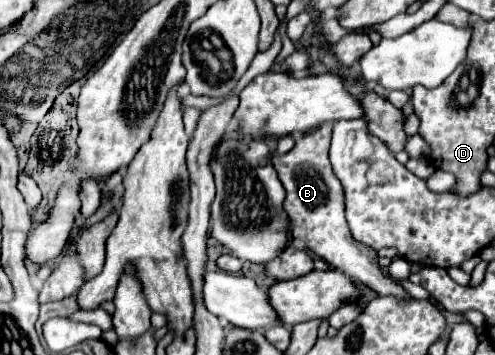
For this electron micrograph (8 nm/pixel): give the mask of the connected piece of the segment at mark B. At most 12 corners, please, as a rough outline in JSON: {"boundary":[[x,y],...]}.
{"boundary":[[332,126],[272,156],[292,238],[380,296],[408,298],[350,236]]}

